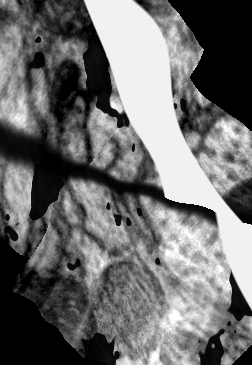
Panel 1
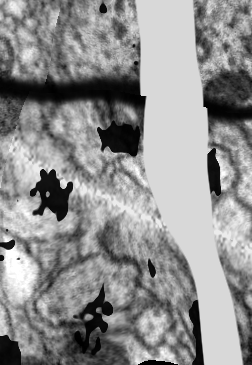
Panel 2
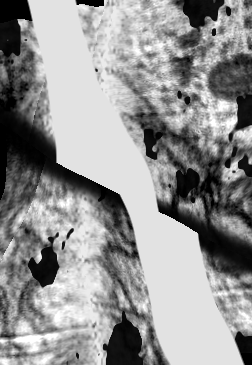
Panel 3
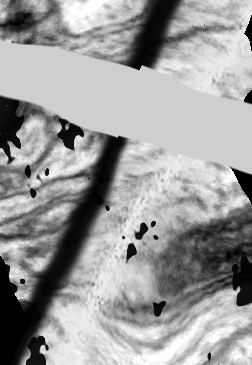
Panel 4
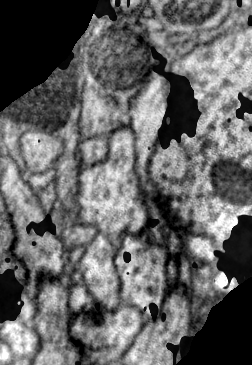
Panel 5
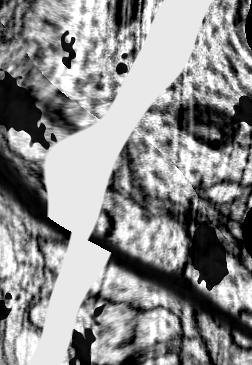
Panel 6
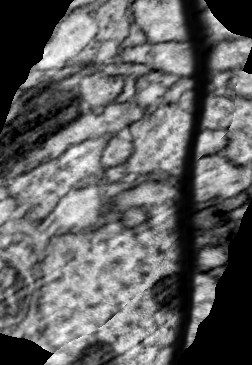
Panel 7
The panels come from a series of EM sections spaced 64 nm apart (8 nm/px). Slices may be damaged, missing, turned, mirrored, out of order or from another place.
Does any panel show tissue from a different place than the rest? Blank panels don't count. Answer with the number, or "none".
4

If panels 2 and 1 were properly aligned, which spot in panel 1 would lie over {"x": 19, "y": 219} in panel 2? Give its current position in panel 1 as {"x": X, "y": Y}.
{"x": 19, "y": 190}

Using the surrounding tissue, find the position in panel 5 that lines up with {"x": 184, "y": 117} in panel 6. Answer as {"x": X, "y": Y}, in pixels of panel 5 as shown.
{"x": 220, "y": 167}

